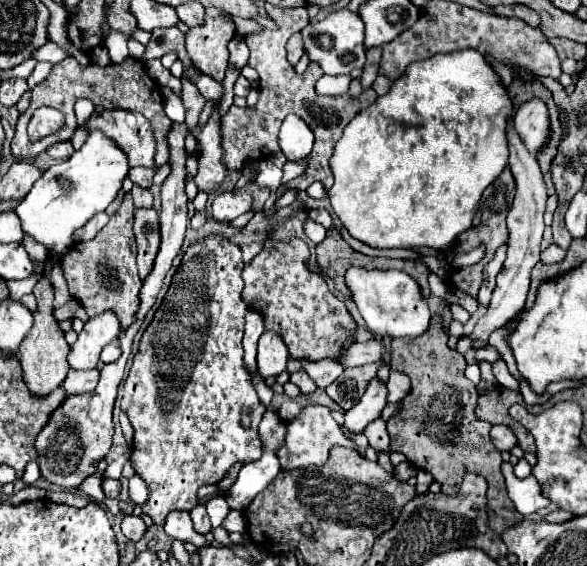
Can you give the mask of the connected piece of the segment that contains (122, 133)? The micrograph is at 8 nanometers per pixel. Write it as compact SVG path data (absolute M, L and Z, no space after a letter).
M104 110L102 114L94 112L86 120L86 130L88 132L100 130L102 134L106 134L128 156L130 166L148 166L156 170L154 166L154 146L156 144L152 138L152 128L148 126L148 120L140 112L132 112L132 110Z

